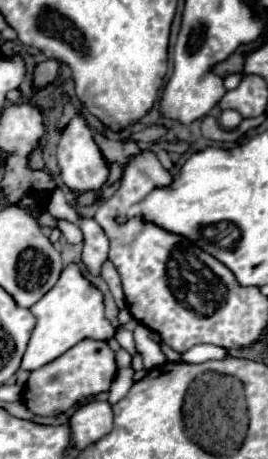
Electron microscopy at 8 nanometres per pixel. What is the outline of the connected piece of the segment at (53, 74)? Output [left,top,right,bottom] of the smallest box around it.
[34,59,60,87]

